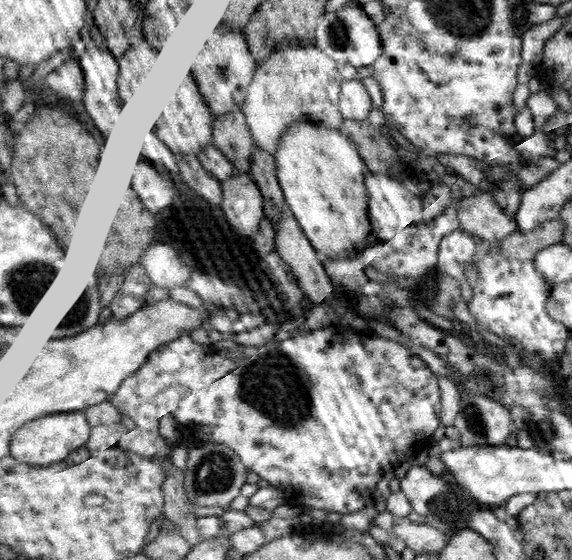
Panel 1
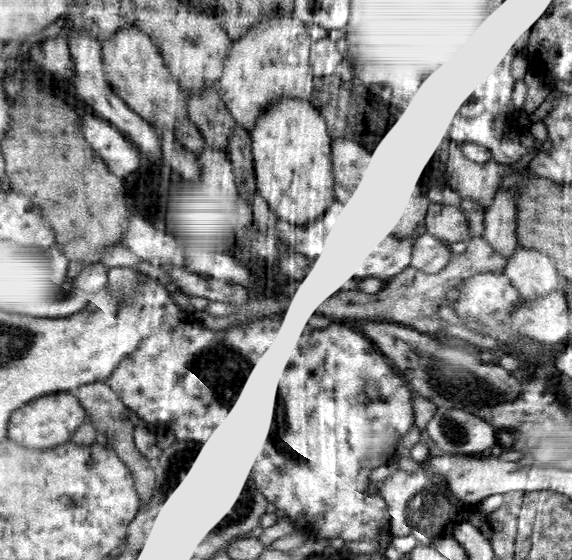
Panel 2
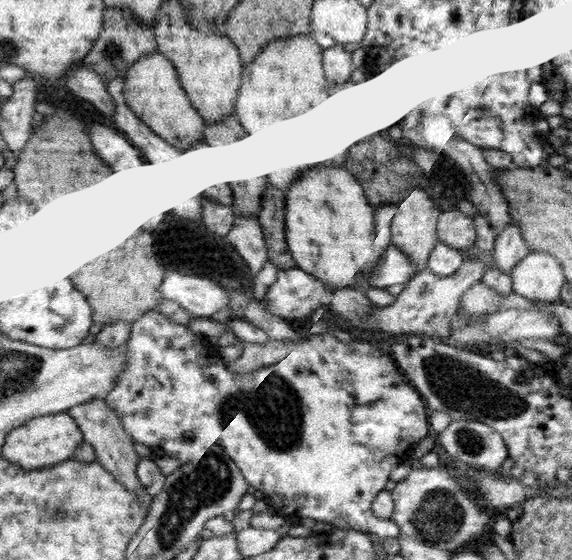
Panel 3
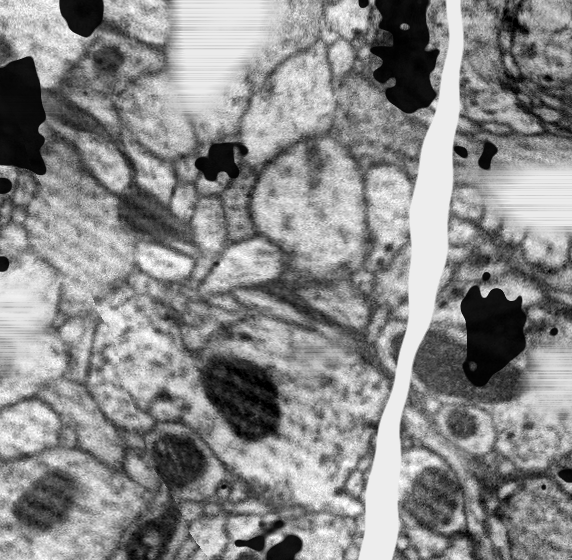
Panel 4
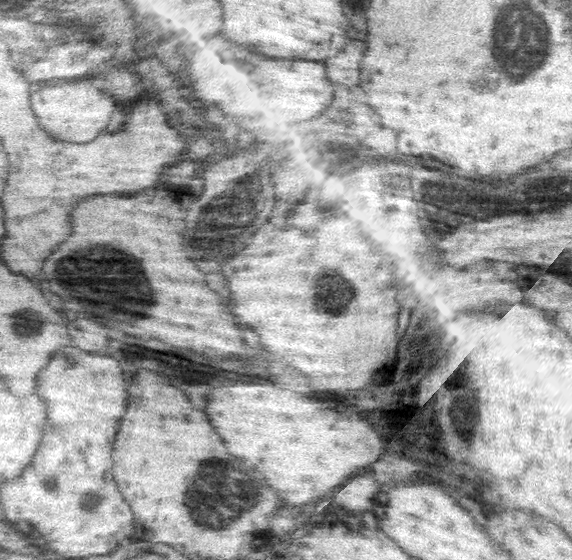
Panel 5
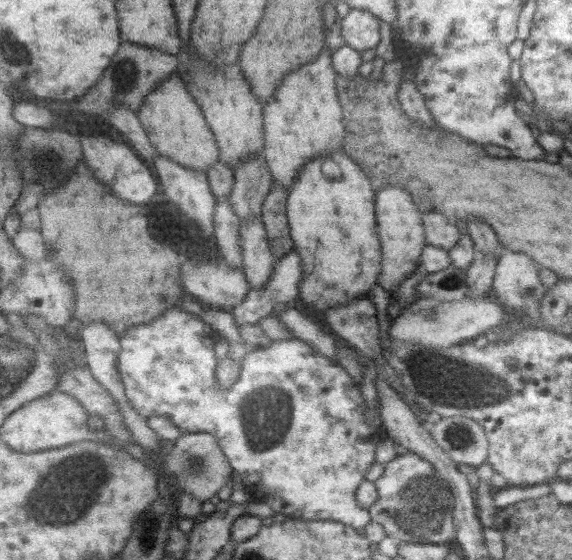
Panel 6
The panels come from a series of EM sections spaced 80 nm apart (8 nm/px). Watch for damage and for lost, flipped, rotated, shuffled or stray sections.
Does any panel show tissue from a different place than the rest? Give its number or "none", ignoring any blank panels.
5

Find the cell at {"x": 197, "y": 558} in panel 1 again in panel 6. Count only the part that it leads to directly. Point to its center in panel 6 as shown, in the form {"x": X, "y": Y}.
{"x": 208, "y": 539}

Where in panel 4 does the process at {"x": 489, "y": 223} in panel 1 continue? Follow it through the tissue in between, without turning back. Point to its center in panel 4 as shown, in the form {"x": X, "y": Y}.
{"x": 468, "y": 202}

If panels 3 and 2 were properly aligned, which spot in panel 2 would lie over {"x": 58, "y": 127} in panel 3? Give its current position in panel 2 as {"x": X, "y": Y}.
{"x": 38, "y": 116}

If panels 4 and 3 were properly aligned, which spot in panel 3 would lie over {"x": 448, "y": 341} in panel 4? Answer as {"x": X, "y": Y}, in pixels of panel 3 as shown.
{"x": 457, "y": 365}

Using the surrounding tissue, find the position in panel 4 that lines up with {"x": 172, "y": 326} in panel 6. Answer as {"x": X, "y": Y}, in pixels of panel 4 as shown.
{"x": 132, "y": 308}

